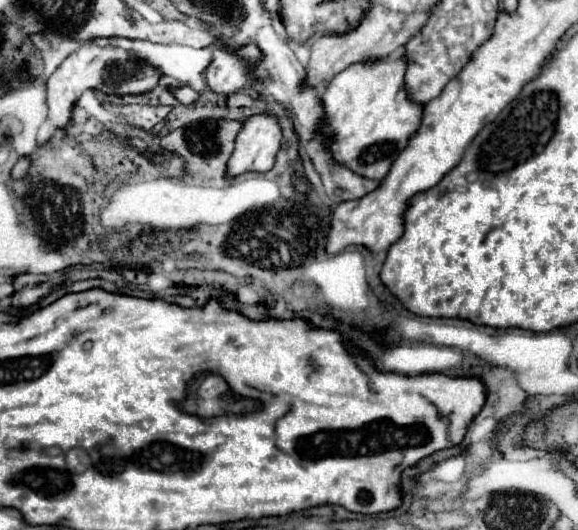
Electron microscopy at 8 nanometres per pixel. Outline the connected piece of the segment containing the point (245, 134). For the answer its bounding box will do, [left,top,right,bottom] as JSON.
[228,114,282,176]

